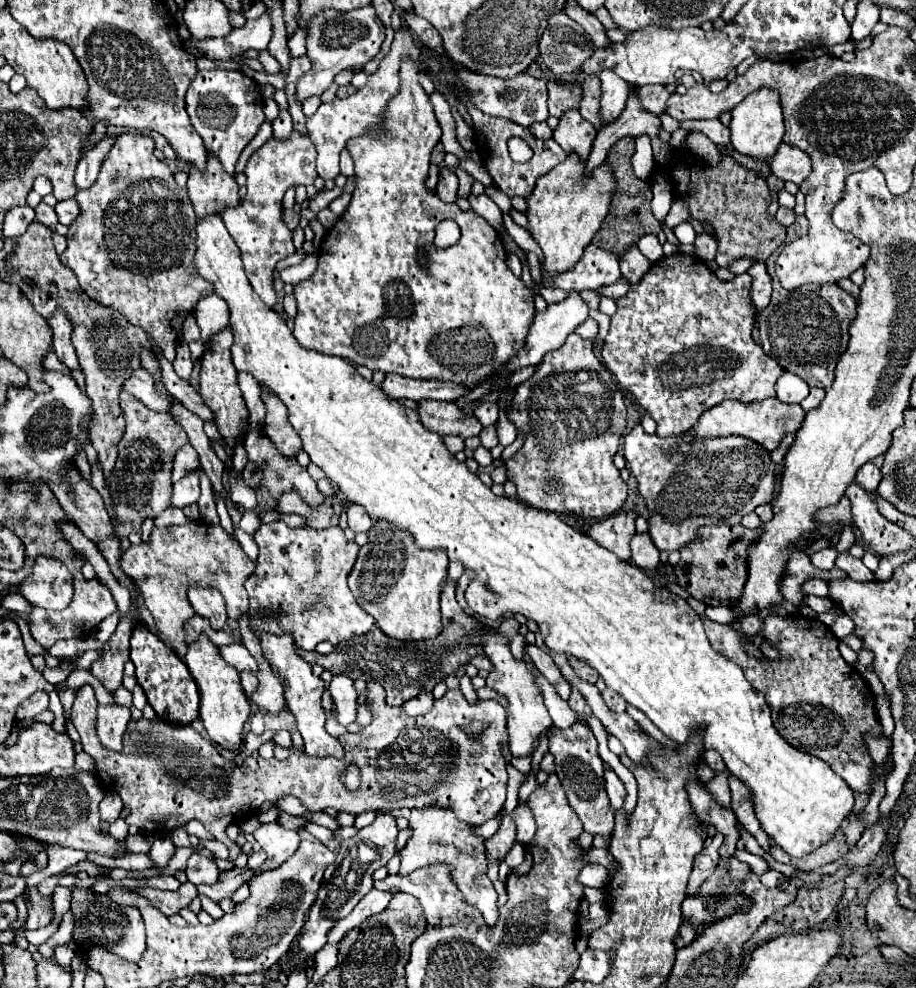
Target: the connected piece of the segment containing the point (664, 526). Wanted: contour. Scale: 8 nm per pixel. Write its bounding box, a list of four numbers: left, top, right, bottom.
[623,424,775,550]

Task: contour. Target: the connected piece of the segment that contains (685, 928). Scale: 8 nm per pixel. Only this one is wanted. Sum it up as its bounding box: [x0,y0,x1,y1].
[673,922,697,948]

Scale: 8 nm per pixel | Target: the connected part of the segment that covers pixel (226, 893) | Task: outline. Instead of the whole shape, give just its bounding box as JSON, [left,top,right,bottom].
[199,868,253,902]

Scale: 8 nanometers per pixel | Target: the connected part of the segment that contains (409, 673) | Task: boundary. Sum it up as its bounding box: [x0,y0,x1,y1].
[295,582,517,706]

